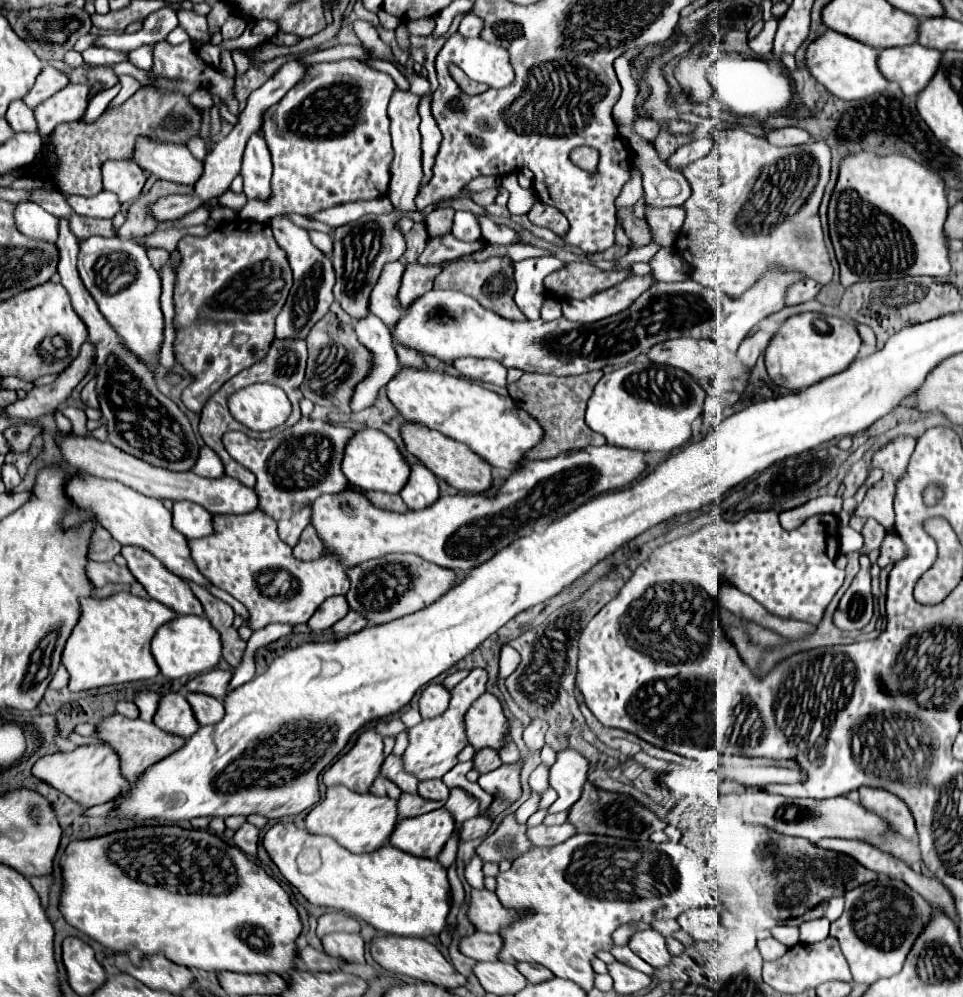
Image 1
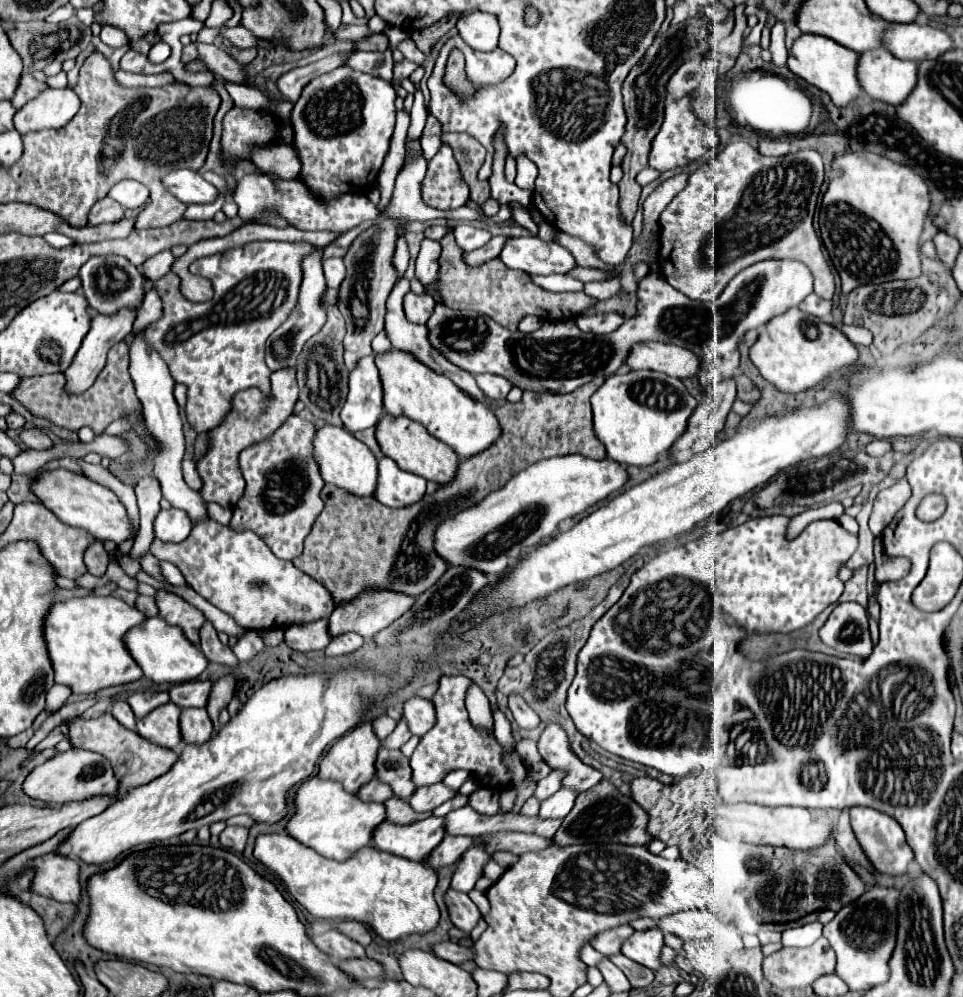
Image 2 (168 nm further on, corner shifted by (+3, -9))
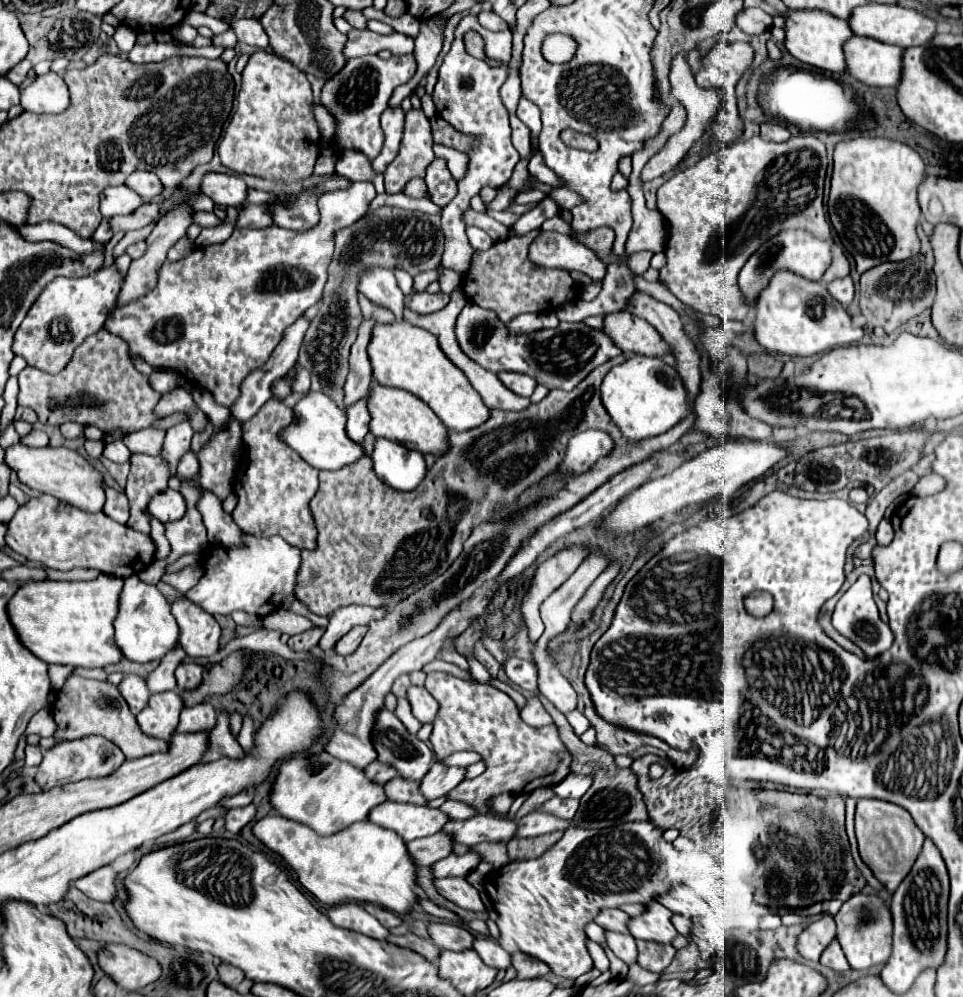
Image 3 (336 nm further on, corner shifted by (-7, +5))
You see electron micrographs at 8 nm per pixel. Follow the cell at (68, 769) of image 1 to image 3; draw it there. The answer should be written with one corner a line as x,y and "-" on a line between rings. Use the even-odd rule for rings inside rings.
85,736
79,740
63,740
63,742
55,744
53,748
45,750
43,762
39,764
39,770
35,776
35,782
43,790
51,790
55,786
63,786
69,782
107,776
115,768
119,768
123,762
125,762
125,754
121,752
121,748
103,736

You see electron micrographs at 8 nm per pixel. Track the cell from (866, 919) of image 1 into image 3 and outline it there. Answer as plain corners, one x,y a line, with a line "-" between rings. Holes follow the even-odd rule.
861,892
855,894
855,898
847,900
835,914
835,922
837,922
837,940
853,970
867,970
873,966
887,964
891,956
893,922
891,910
879,894
861,894

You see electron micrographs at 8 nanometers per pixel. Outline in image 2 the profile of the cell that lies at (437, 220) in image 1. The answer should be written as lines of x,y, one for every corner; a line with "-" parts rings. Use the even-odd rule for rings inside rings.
451,232
447,236
443,236
441,246
443,246
443,252
439,258
439,266
441,266
439,294
449,308
475,310
479,314
493,318
497,324
501,324
509,330
517,330
519,322
525,316
537,316
537,318
541,318
543,321
549,320
549,322
569,320
569,318
575,318
577,314
581,314
583,310
591,308
593,304
597,304
597,300
593,300
585,292
553,294
549,290
539,288
537,284
531,282
529,276
525,276
525,272
507,268
501,262
501,258
487,260
481,266
469,266
463,262
463,252
461,252
461,248
457,248

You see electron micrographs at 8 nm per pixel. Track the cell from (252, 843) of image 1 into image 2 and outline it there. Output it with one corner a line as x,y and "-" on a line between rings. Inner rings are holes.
227,826
221,834
219,834
219,842
223,848
241,854
247,842
247,828
243,826

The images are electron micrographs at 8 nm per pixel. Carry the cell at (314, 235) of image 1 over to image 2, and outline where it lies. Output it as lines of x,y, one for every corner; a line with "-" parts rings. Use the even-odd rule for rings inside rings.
329,258
323,262
323,270
325,270
325,280
327,280
327,288
335,288
339,290
339,286
345,280
345,264
341,258

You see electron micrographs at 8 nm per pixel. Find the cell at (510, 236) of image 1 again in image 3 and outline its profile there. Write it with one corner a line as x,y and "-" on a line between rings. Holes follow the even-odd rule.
541,230
535,242
531,242
529,246
529,258
531,262
543,268
563,268
563,270
585,272
593,280
601,280
607,270
607,266
595,256
591,248
559,232

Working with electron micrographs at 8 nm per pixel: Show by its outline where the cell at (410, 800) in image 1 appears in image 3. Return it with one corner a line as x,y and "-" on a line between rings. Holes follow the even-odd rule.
397,776
397,778
393,778
391,782
385,784
385,794
393,802
407,802
407,804
415,804
415,806
427,804
423,794
419,792
419,782
407,780
407,778
401,778
401,776

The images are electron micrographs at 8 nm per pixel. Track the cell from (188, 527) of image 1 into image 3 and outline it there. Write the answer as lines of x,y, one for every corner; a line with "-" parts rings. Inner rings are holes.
167,488
167,490
159,492
157,496
153,496
149,506
151,506
149,508
151,514
157,520
161,520
163,524
173,522
173,520
181,520
185,516
185,512
187,512
187,502
185,502
183,494
175,492
171,488

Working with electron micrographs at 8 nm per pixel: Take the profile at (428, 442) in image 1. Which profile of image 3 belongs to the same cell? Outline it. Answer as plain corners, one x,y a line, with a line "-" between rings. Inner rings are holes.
375,384
371,388
369,398
367,398
367,406
369,406
369,412
371,412
369,430
377,438
395,440
395,442
407,446
409,450
419,450
421,454
431,454
435,458
439,454
445,454
451,448
451,444
447,444
449,432
441,424
437,414
423,400
415,398
413,394
407,394
407,390
387,388
387,386

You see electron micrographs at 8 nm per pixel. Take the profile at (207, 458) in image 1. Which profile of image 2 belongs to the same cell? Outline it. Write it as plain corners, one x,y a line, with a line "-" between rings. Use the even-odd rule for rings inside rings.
183,460
183,480
189,488
201,490
201,478
197,476
197,466
193,464
193,460

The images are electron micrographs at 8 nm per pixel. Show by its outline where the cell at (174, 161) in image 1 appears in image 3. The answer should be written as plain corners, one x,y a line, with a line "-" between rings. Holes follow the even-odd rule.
207,172
201,180
201,192
207,194
217,206
237,206
245,204
247,184
241,176
235,174
221,174
221,172

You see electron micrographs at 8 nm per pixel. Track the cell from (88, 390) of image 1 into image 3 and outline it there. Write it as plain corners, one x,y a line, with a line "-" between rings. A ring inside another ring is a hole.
101,328
97,334
93,334
87,340
103,340
99,346
91,348
81,362
77,364
75,372
73,372
73,358
71,362
59,372
59,374
47,374
35,366
27,366
21,374
19,374
19,406
29,406
37,412
39,422
43,424
63,424
63,422
79,422
79,424
97,424
103,432
113,430
113,428
121,428
123,432
135,432
135,430
143,430
149,428
155,422
155,414
153,408
159,402
159,394
149,386
149,380
145,374
141,374
129,358
129,346
127,342
123,342
123,338
119,336
111,336
109,330

